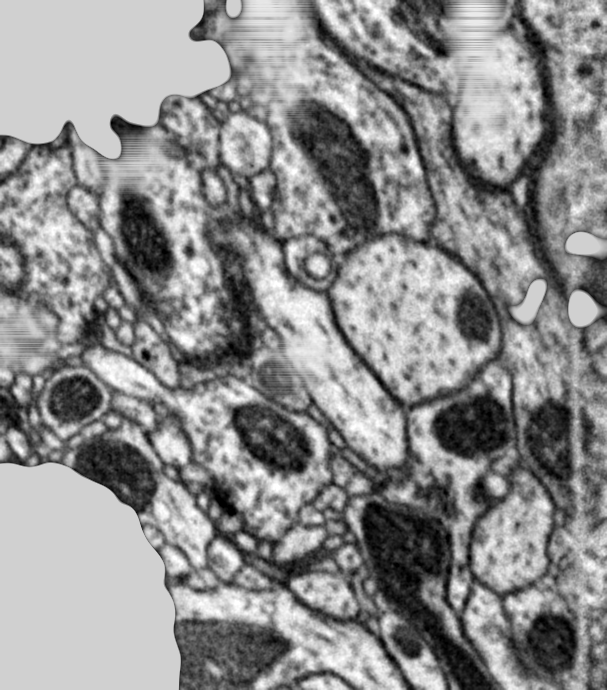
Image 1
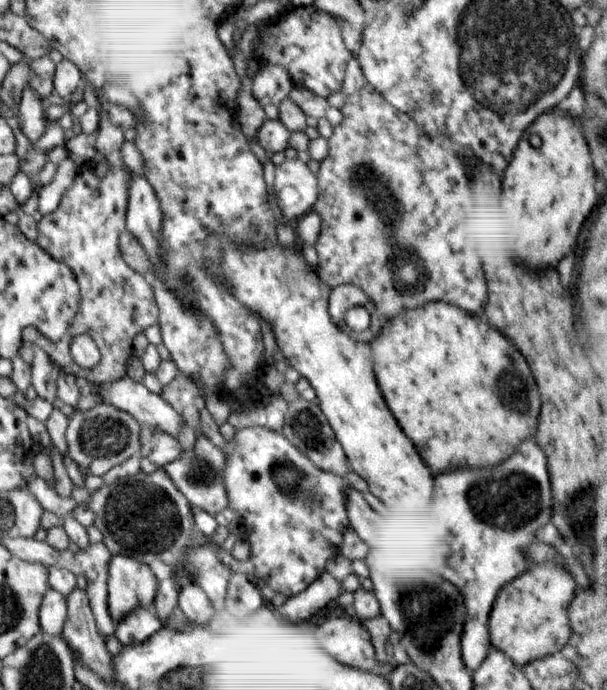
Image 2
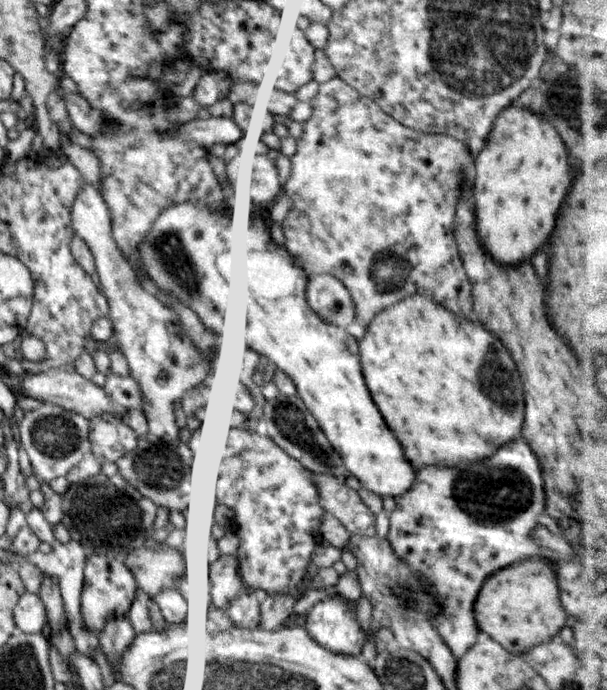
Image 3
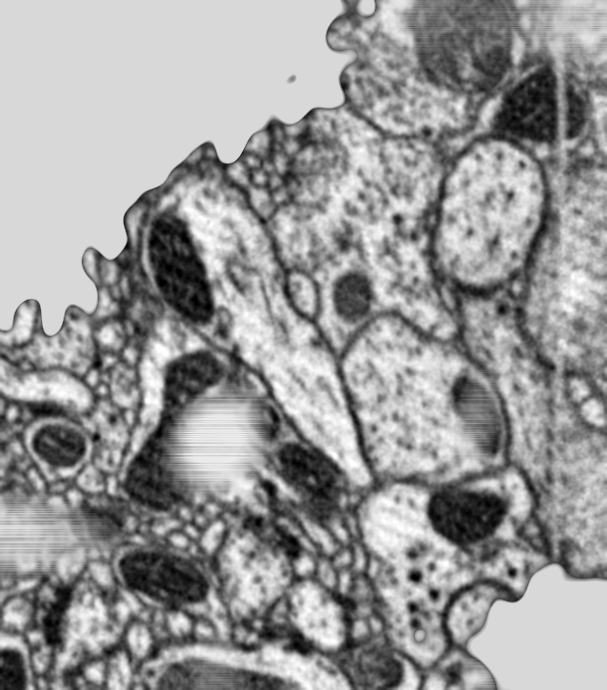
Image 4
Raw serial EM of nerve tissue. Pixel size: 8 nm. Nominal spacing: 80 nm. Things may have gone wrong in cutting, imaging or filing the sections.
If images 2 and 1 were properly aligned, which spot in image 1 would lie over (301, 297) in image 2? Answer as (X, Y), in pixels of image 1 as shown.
(260, 248)

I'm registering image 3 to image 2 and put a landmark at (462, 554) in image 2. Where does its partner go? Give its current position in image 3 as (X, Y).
(446, 540)

